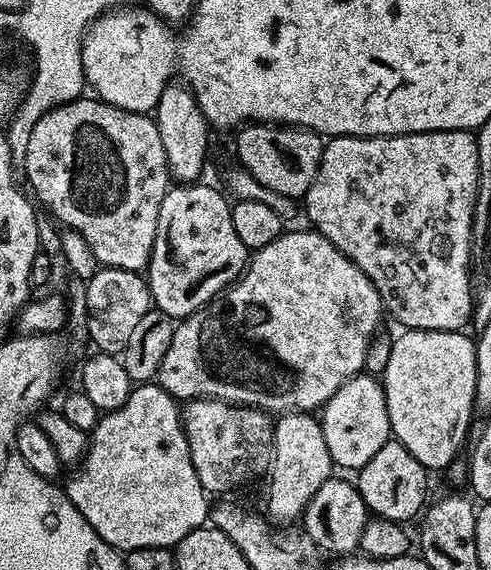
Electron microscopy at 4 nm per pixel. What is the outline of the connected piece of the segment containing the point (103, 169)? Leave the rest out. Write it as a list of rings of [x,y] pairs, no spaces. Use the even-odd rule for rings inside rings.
[[[81,96],[75,102],[68,102],[64,106],[56,106],[52,110],[47,110],[42,116],[42,120],[38,120],[38,124],[34,124],[34,132],[30,135],[30,144],[26,147],[22,173],[28,177],[28,182],[32,185],[33,191],[31,190],[31,193],[34,195],[35,201],[37,203],[45,202],[48,205],[49,212],[61,222],[61,227],[75,230],[77,234],[83,236],[90,244],[90,252],[94,252],[97,263],[101,267],[130,269],[139,272],[147,267],[152,255],[154,236],[158,228],[158,208],[162,208],[162,200],[168,189],[170,189],[166,148],[162,148],[162,136],[158,136],[155,117],[148,114],[126,112],[122,108],[111,106],[108,102],[101,102],[95,96]]]

